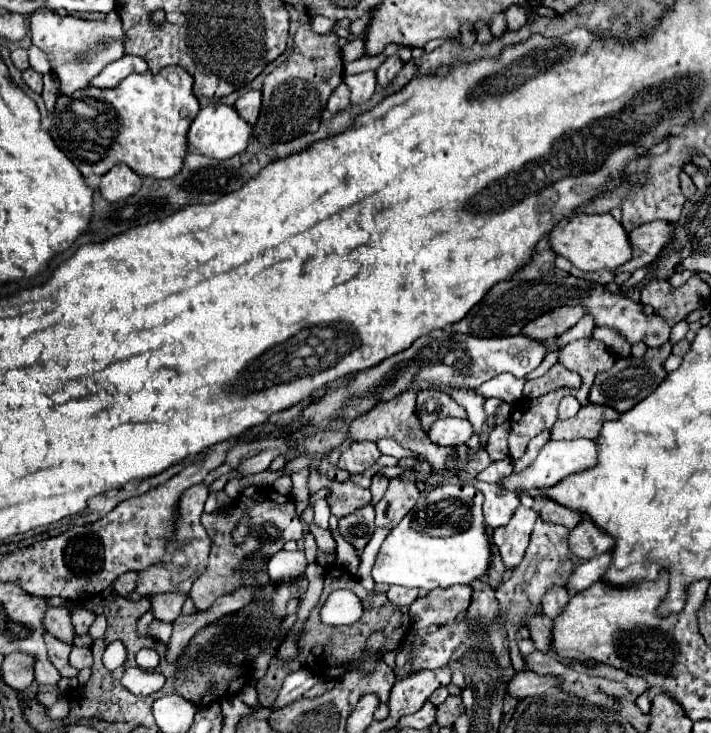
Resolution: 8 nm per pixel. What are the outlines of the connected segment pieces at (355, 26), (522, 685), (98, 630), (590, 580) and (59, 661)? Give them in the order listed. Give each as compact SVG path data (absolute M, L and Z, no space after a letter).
M372 8L366 11L361 18L351 23L350 31L352 32L352 34L354 34L355 36L359 36L367 28L374 9L375 8Z
M522 670L518 672L510 684L508 684L508 694L514 698L530 698L530 696L542 696L552 688L560 688L562 682L554 676L540 676L532 670Z
M104 614L97 615L96 620L93 622L88 634L93 639L103 638L107 628L107 619Z
M604 552L596 558L592 558L592 560L586 560L584 564L580 564L572 572L566 588L574 590L574 592L580 592L580 590L592 586L594 582L598 582L604 576L604 572L610 568L610 564L612 564L612 552Z
M46 634L44 638L46 638L46 646L48 646L48 658L50 658L50 662L56 666L56 670L58 670L62 676L68 676L68 678L76 676L78 670L72 668L70 662L68 662L68 656L70 656L70 650L72 650L72 648L70 648L68 644L62 644L60 640L56 640L56 638L50 636L50 634Z

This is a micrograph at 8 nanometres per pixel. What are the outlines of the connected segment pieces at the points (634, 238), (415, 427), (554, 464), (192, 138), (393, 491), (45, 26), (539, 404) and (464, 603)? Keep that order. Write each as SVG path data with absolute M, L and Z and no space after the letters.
M656 220L652 224L642 224L640 228L634 228L630 232L634 256L628 264L618 268L616 272L634 272L640 266L650 266L666 248L666 244L672 240L672 234L674 226L664 224L664 220Z
M404 392L400 394L398 398L390 400L390 402L382 402L378 404L376 408L372 408L372 412L366 412L364 416L358 416L352 424L350 424L350 430L348 430L348 440L350 442L362 442L362 440L372 440L372 442L378 442L382 438L392 438L396 440L402 448L406 450L412 450L414 454L418 456L424 456L432 466L434 470L444 470L446 468L446 458L454 452L454 448L442 448L438 444L432 444L428 440L428 436L422 432L420 428L420 422L414 414L414 404L416 404L416 392Z
M550 440L540 450L538 458L532 462L530 468L526 468L520 474L512 472L508 478L502 480L502 484L508 490L518 490L518 488L524 488L524 490L530 490L530 488L550 488L552 484L558 484L560 480L568 478L570 474L594 468L596 460L598 460L598 448L596 448L594 440L562 440L562 442Z
M216 102L216 104L204 106L194 118L188 130L188 150L210 156L210 158L224 160L224 158L232 158L244 152L244 148L248 148L250 136L252 136L252 126L248 126L246 120L240 120L240 114L236 112L236 108Z
M400 476L390 478L390 488L384 498L374 506L376 508L376 528L392 530L416 504L420 490L414 482L402 480Z
M36 10L30 18L32 44L38 46L50 62L54 76L58 74L60 94L72 96L72 92L88 88L90 80L98 76L104 66L114 60L120 60L124 52L124 28L120 24L120 16L112 10L104 20L82 20L74 16L58 16L50 10Z
M556 390L536 400L522 398L514 404L512 428L508 436L508 448L510 448L512 460L518 460L526 452L526 446L534 436L554 426L556 408L564 396L566 396L566 390Z
M452 586L452 588L436 588L432 592L422 594L420 598L414 600L414 604L410 606L410 616L414 620L414 628L422 630L422 628L430 628L434 626L444 626L448 622L454 622L460 614L466 614L468 606L472 602L472 586Z

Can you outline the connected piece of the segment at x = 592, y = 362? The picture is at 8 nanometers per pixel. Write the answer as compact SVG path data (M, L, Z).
M582 338L570 342L558 356L558 362L564 364L568 370L578 372L584 378L584 384L580 390L574 390L574 398L582 404L588 406L588 392L600 372L606 372L614 366L616 354L608 350L608 346L602 340L594 338Z

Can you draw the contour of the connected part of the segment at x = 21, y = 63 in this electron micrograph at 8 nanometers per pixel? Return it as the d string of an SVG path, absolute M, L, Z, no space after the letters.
M16 48L16 50L12 52L12 62L14 62L14 66L16 66L18 70L30 68L30 62L28 62L28 50L26 50L26 48Z

